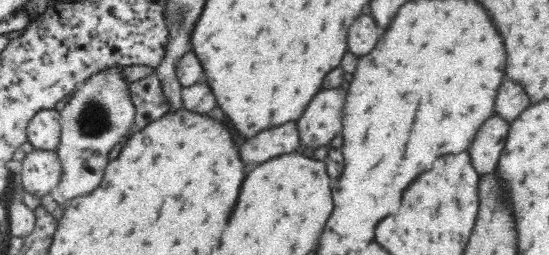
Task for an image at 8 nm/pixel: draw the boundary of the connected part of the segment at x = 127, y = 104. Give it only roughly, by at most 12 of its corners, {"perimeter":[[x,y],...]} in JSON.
{"perimeter":[[122,66],[60,111],[58,204],[96,190],[135,108]]}

